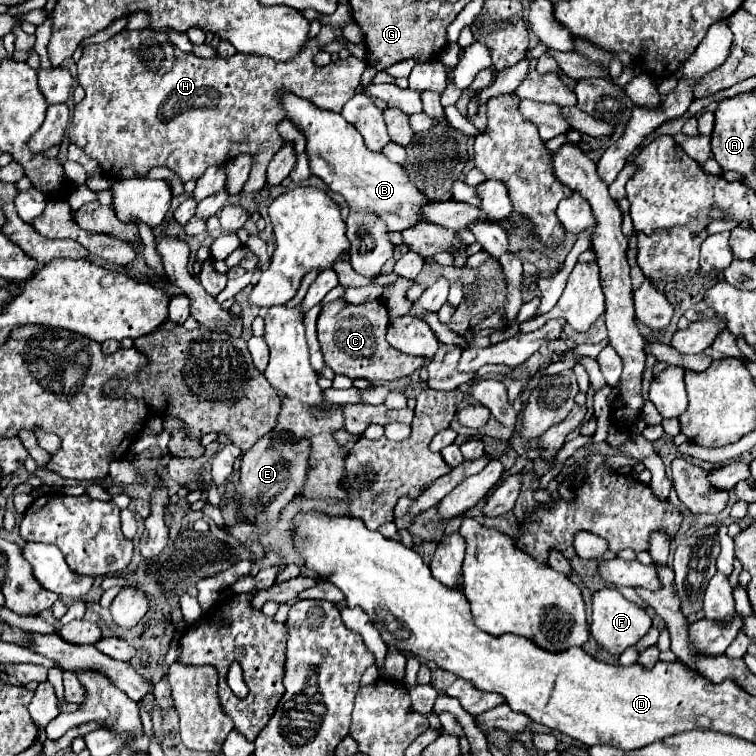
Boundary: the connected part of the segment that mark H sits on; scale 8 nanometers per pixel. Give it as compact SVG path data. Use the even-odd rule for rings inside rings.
M149 28L121 30L107 42L83 48L83 54L77 62L77 82L85 88L85 98L73 110L69 140L83 148L87 156L97 160L105 176L111 180L147 178L151 168L165 166L173 170L185 184L189 180L197 180L213 164L225 164L239 154L249 154L253 158L253 166L242 191L257 192L265 184L265 168L269 160L281 146L287 144L277 132L277 124L289 118L281 104L281 94L291 92L313 102L317 108L331 112L341 112L345 102L355 94L367 66L363 60L347 56L323 68L313 64L313 54L327 42L335 40L339 34L341 32L333 28L321 28L321 34L309 40L295 58L275 62L265 56L241 54L205 60L197 58L195 54L181 52L163 32L153 32Z

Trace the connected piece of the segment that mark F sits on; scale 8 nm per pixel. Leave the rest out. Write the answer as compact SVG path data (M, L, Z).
M603 588L593 594L593 618L591 618L591 636L601 648L619 656L627 646L637 644L651 628L651 618L643 608L625 600L619 590Z

